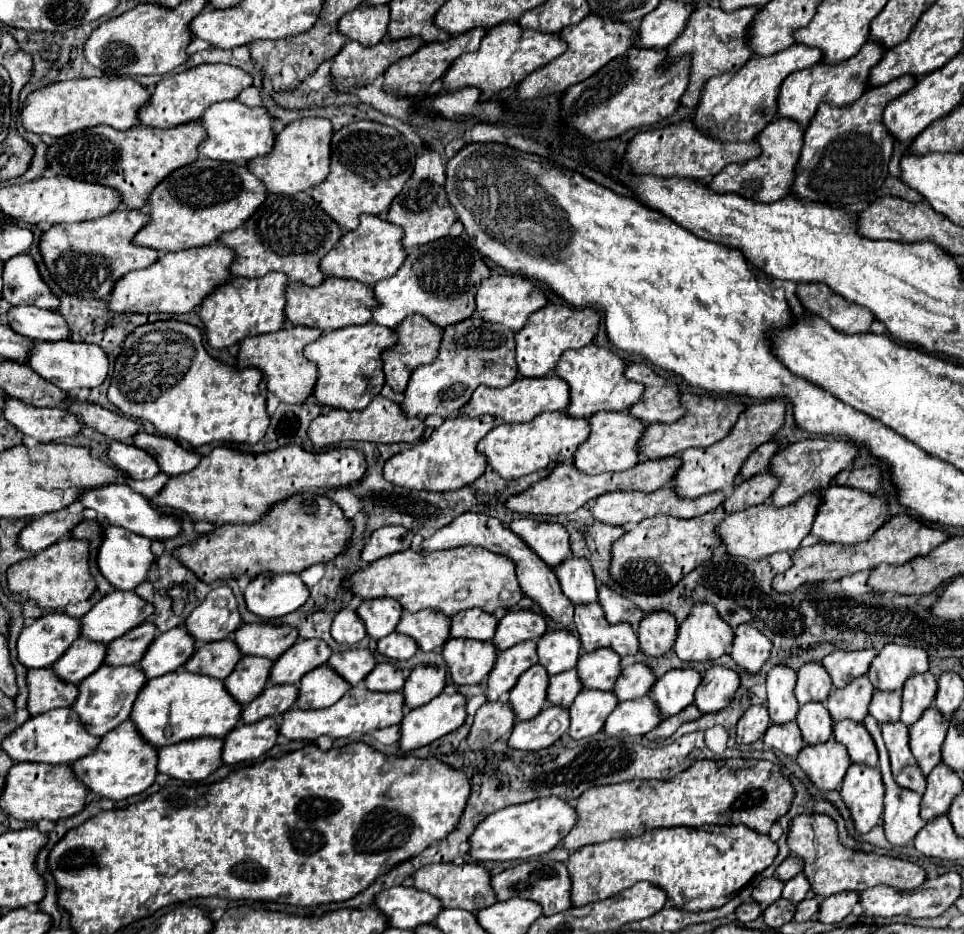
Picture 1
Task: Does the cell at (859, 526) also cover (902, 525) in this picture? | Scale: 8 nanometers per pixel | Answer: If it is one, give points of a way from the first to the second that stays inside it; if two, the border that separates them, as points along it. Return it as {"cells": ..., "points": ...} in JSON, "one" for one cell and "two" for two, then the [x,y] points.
{"cells":"two","points":[[819,542],[829,544],[840,544],[841,546],[857,545],[858,543],[861,543],[862,541],[869,539],[890,518]]}

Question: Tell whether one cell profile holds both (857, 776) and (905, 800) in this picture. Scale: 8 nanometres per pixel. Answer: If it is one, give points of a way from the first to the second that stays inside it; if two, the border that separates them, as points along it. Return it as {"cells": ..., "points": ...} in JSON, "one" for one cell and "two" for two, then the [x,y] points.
{"cells":"two","points":[[877,768],[879,768],[880,770],[882,781],[885,787],[882,818]]}

